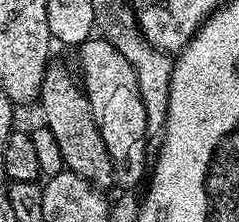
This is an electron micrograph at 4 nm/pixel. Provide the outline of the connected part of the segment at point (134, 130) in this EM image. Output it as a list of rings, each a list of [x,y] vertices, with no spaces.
[[[95,35],[87,39],[78,46],[79,59],[81,61],[81,81],[84,90],[87,92],[90,101],[90,108],[93,109],[93,117],[97,122],[97,127],[101,132],[105,149],[109,152],[112,165],[114,165],[114,182],[121,185],[123,189],[133,189],[137,183],[146,176],[147,169],[144,169],[146,163],[148,166],[149,155],[147,159],[147,138],[149,132],[147,122],[145,121],[145,107],[141,102],[140,91],[137,89],[136,71],[130,65],[127,58],[115,45],[102,35]]]

